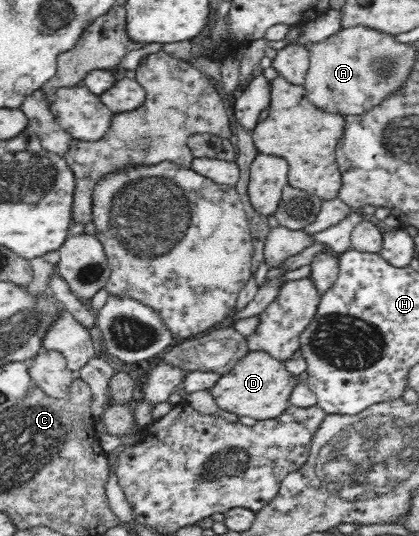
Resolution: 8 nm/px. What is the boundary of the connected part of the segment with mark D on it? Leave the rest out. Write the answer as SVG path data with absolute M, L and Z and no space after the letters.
M256 351L247 352L227 375L220 376L213 387L205 390L210 392L220 409L235 413L240 418L265 420L279 417L290 406L289 395L295 385L297 378L287 371L284 361L265 351Z

